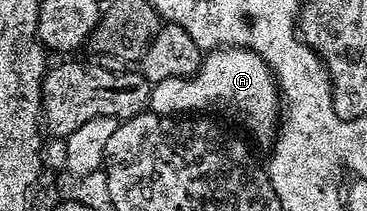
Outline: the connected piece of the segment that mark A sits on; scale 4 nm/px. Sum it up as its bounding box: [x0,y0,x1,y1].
[149,45,281,141]

